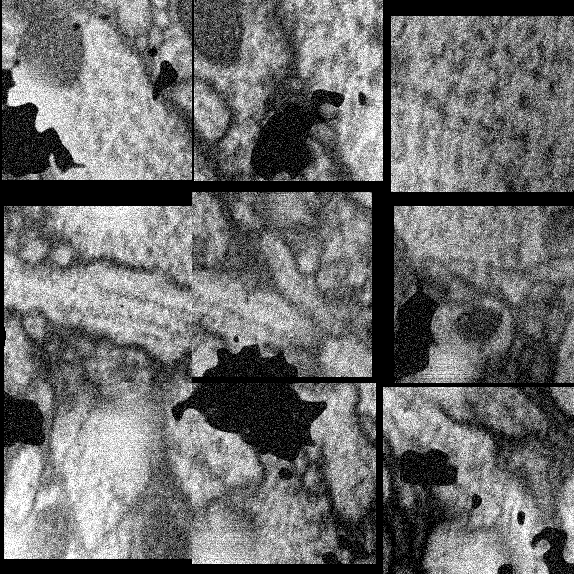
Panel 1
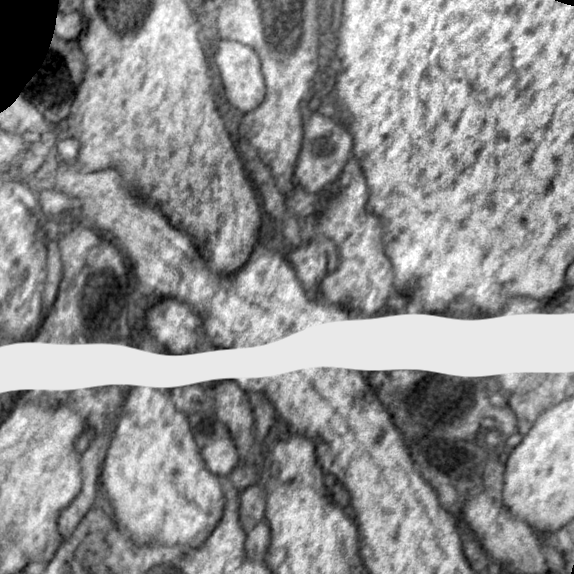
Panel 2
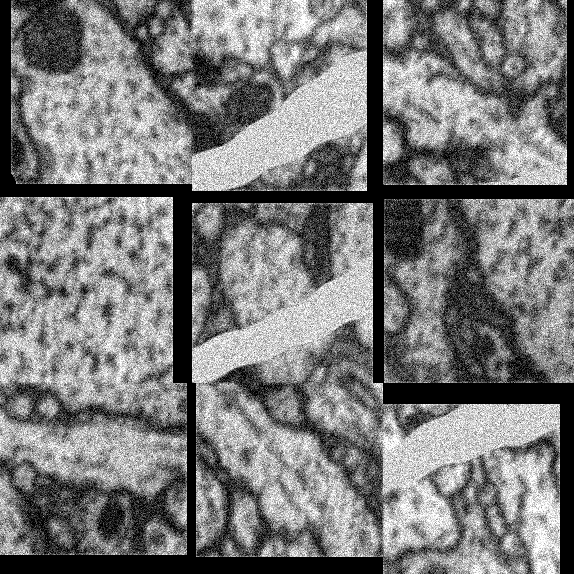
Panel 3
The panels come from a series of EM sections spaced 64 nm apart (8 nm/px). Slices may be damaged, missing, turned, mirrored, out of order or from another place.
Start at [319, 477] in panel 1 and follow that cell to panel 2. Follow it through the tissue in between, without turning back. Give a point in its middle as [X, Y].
[255, 545]

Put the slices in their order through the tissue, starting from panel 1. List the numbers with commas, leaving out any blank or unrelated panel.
1, 3, 2

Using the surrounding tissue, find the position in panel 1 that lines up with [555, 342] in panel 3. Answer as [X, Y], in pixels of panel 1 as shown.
[374, 152]

